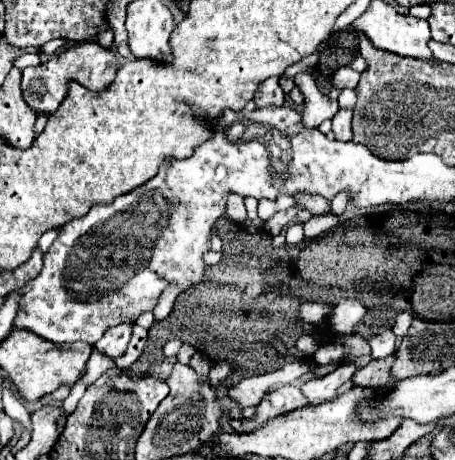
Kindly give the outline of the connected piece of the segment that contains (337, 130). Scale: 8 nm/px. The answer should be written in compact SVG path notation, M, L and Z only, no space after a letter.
M340 109L332 119L332 133L338 141L352 141L352 111Z

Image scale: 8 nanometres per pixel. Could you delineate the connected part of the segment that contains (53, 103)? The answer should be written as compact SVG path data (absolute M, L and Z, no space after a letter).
M94 41L80 43L38 67L22 69L22 97L34 109L36 115L52 115L64 101L70 81L76 81L90 91L104 91L116 77L116 63L118 57L114 51L102 49Z

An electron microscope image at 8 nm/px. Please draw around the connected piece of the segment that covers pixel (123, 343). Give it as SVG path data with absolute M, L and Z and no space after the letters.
M120 323L116 327L110 327L100 341L96 341L96 347L102 355L110 357L110 359L116 359L116 357L122 357L126 347L128 347L128 341L130 341L130 335L132 335L132 323Z

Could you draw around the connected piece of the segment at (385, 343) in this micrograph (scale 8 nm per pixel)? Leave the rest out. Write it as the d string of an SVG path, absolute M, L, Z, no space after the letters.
M386 329L384 333L372 337L372 339L368 341L370 351L372 351L372 359L382 359L382 357L392 355L392 353L396 351L394 339L396 339L396 335L392 333L392 329Z

